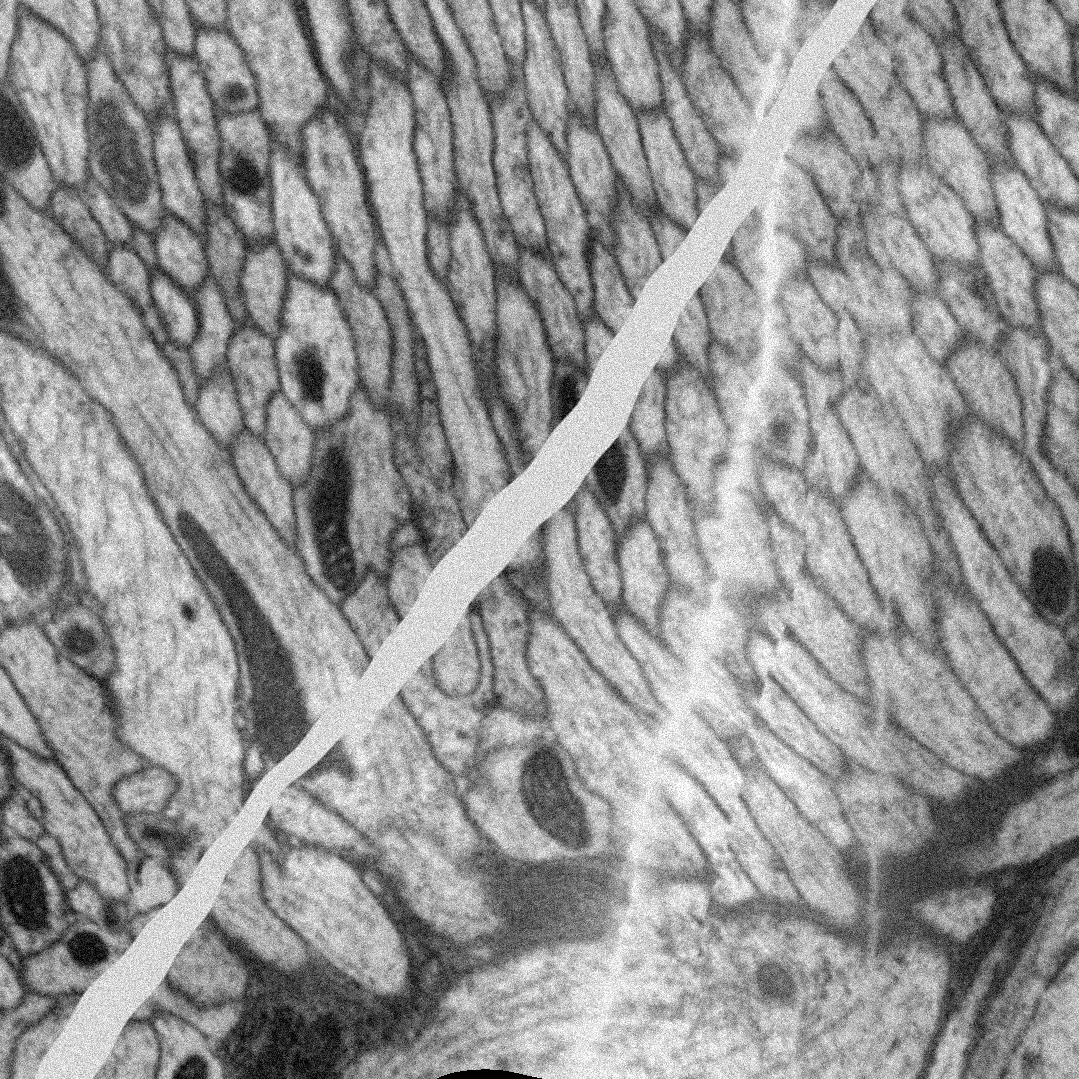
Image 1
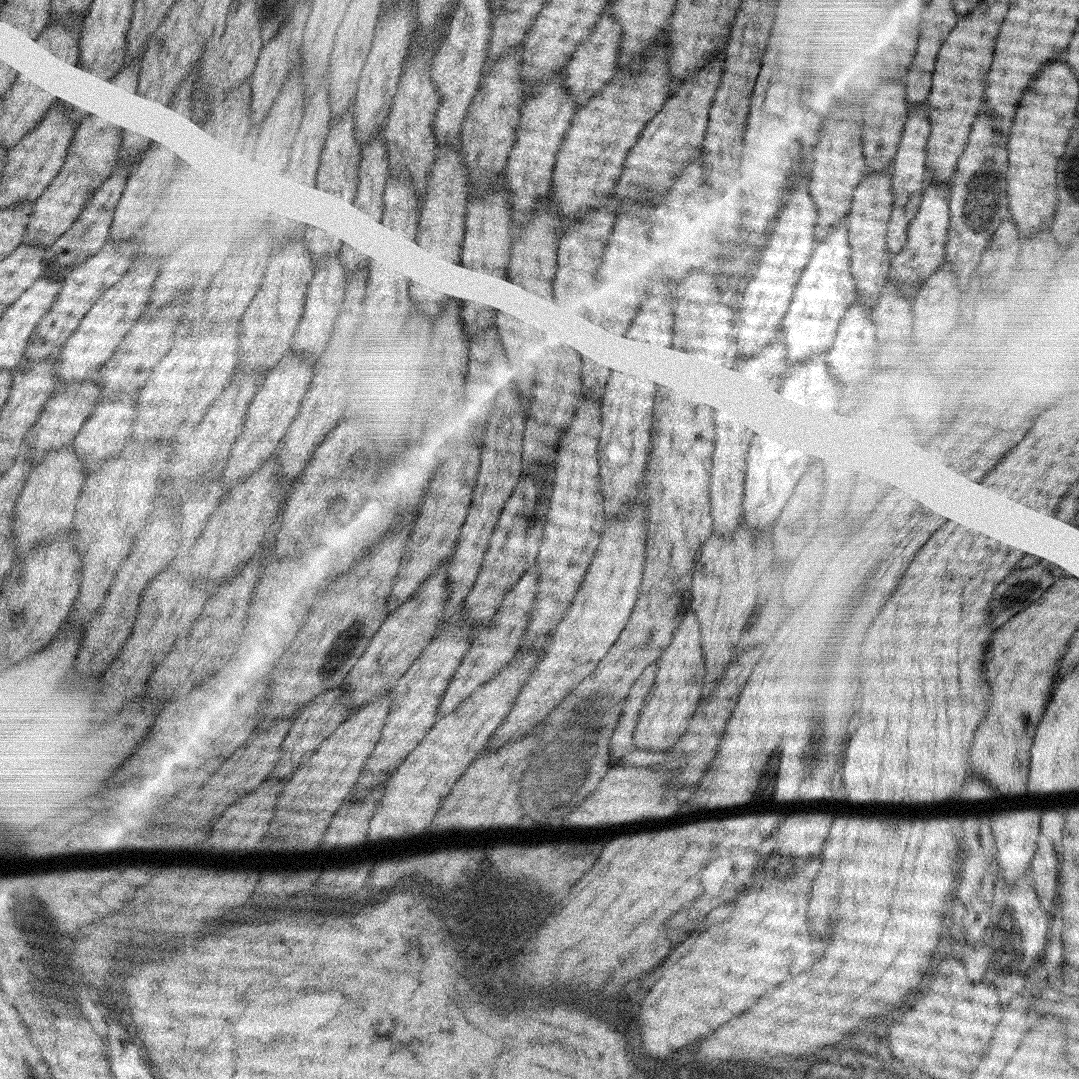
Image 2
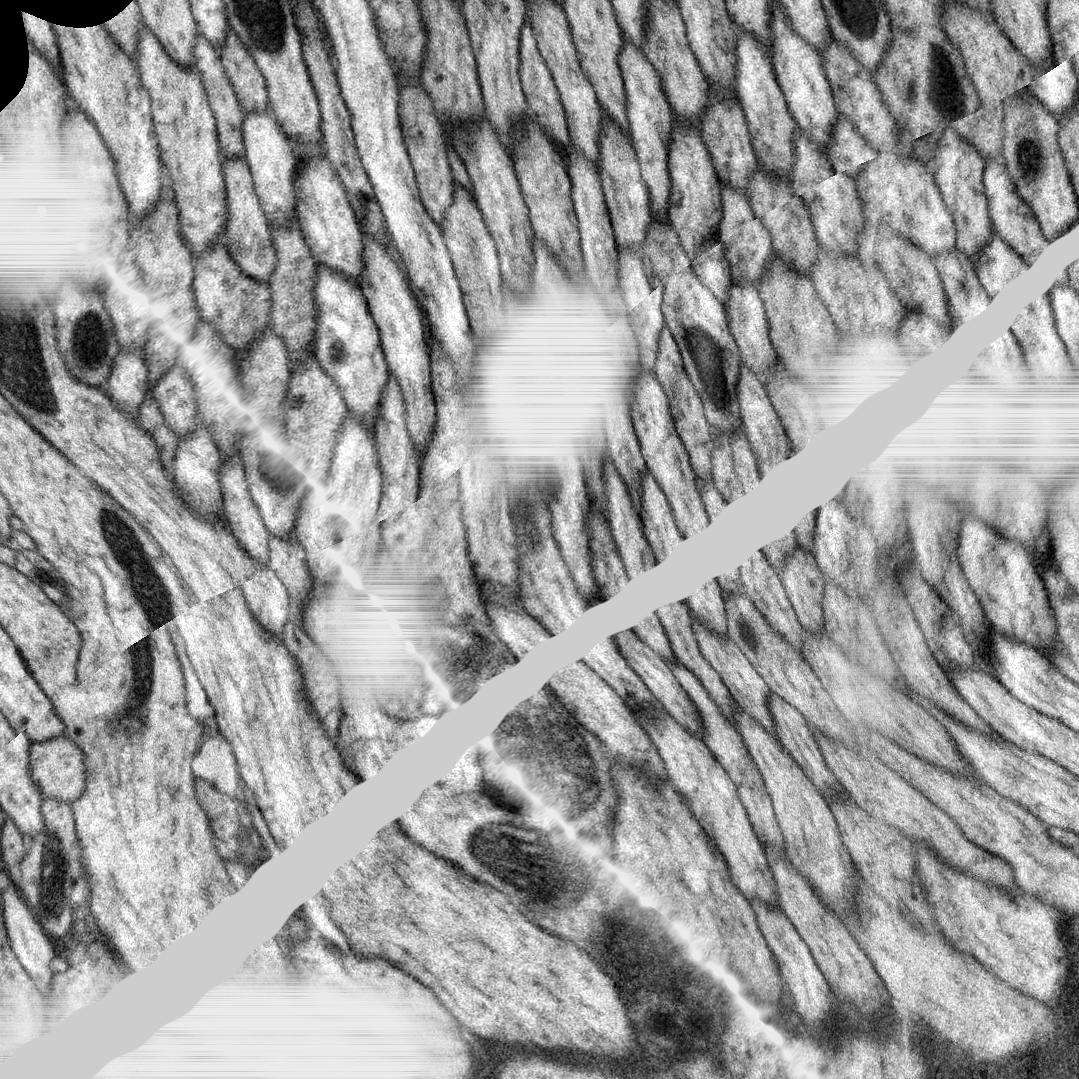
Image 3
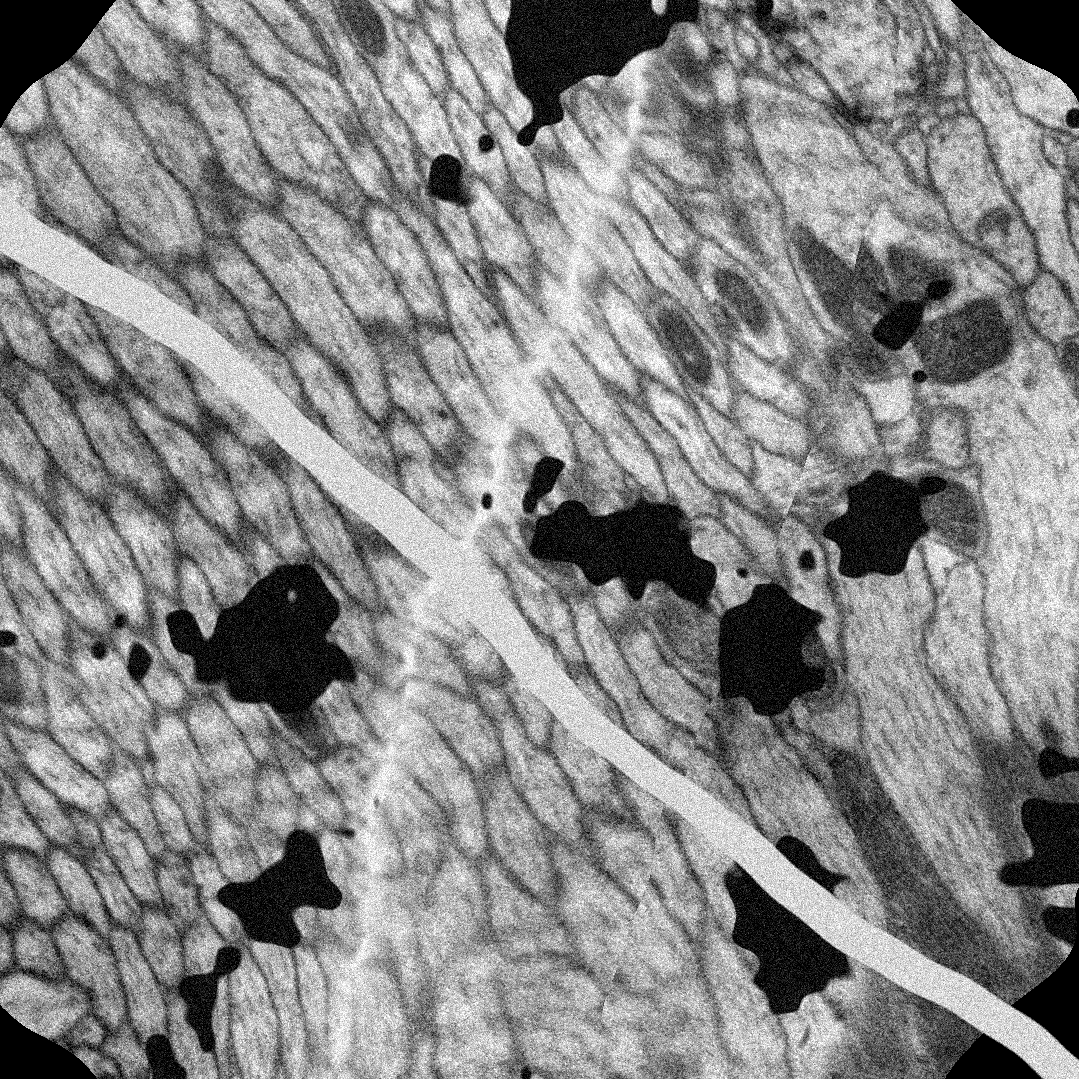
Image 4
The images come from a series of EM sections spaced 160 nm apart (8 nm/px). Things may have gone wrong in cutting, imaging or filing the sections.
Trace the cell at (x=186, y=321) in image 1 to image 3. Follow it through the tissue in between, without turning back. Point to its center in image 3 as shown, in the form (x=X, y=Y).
(x=171, y=395)

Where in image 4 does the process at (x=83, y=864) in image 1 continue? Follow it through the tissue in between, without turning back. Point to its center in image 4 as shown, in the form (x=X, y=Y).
(x=1014, y=141)

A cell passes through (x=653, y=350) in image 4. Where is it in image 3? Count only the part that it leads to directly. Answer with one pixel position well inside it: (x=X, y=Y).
(x=313, y=414)

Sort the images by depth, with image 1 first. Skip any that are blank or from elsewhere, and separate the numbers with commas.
1, 2, 3, 4

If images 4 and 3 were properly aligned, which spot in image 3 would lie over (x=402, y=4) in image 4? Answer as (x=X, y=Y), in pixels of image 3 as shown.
(x=228, y=59)

